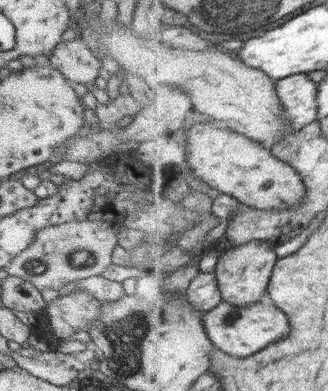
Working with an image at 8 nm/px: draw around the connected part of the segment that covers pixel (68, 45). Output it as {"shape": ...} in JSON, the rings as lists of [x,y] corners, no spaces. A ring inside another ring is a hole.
{"shape":[[[86,36],[71,41],[60,41],[48,55],[50,67],[70,83],[85,85],[94,96],[94,83],[101,71],[100,59],[94,56],[85,43]]]}

